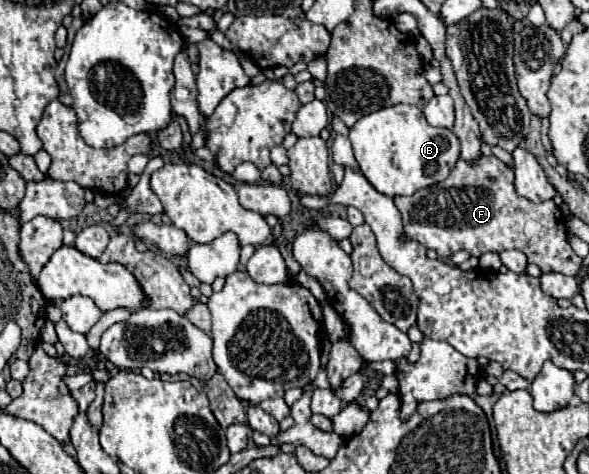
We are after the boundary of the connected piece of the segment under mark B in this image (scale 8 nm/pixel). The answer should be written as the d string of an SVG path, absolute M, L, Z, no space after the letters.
M397 104L363 116L349 132L355 160L363 176L385 196L411 196L421 188L445 180L455 166L461 146L447 128L429 126L415 106Z

